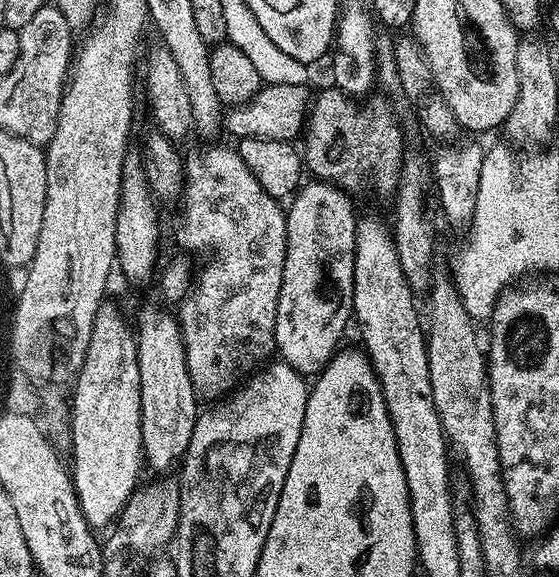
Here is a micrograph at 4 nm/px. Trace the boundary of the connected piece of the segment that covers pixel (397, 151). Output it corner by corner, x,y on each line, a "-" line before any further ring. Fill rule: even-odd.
338,88
323,90
314,95
307,111
303,133
301,157
306,171
320,181
330,182
348,192
354,192
371,184
377,191
394,193
399,187
401,172
405,163
405,140
403,132
395,120
395,114
387,102
371,102
368,106
358,106
354,97
348,96

